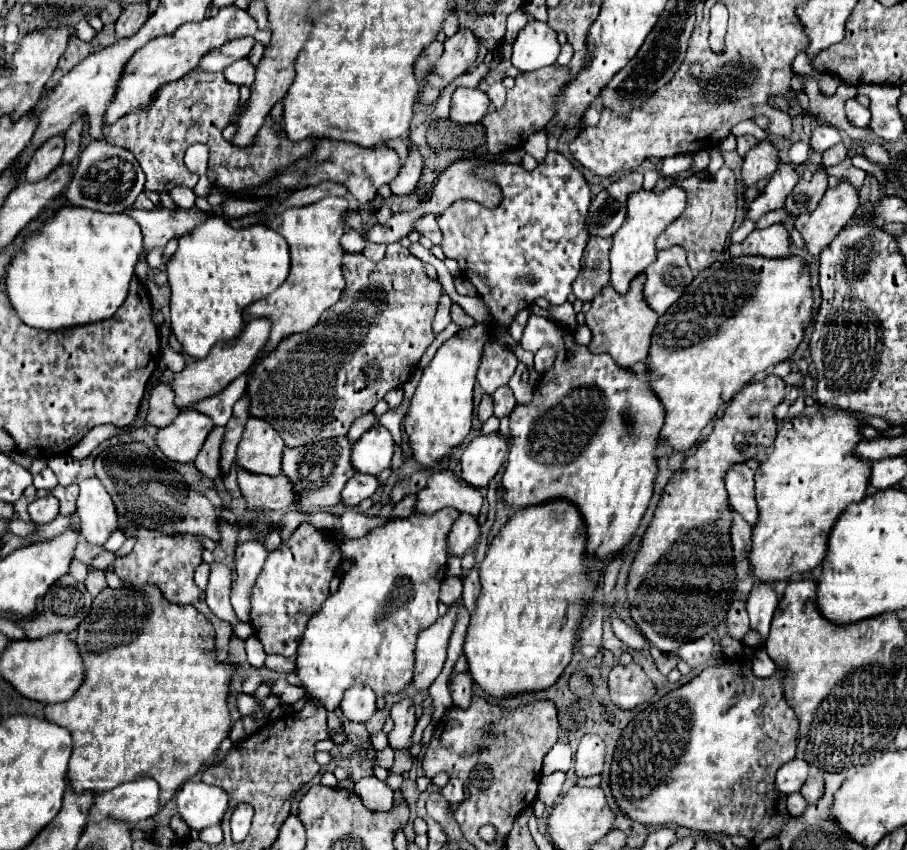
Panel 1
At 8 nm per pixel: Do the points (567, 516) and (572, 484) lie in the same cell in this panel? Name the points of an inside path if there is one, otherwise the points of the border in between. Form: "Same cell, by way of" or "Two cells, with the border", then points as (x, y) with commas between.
Two cells, with the border (529, 508), (556, 500), (565, 500), (567, 503), (574, 504), (579, 515), (582, 515), (583, 525), (585, 525), (586, 551)

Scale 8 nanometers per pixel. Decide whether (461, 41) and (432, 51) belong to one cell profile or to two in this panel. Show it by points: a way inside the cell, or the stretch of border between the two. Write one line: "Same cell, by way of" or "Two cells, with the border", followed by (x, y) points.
Two cells, with the border (420, 84), (424, 83), (432, 66), (442, 56), (444, 43)

